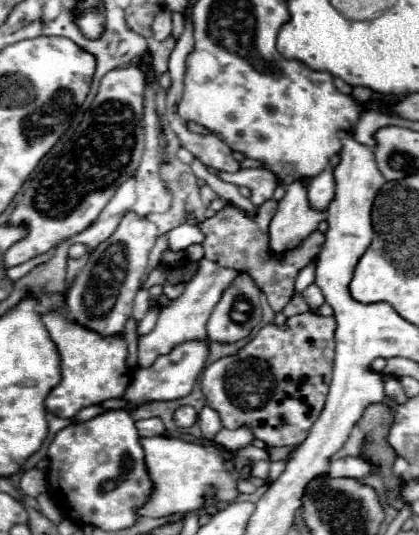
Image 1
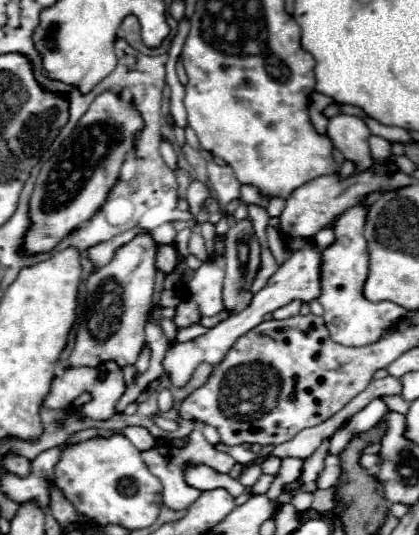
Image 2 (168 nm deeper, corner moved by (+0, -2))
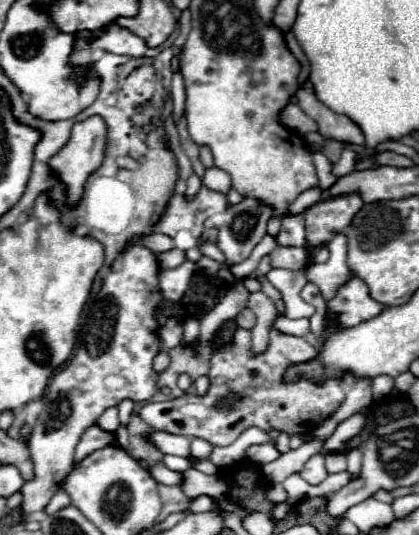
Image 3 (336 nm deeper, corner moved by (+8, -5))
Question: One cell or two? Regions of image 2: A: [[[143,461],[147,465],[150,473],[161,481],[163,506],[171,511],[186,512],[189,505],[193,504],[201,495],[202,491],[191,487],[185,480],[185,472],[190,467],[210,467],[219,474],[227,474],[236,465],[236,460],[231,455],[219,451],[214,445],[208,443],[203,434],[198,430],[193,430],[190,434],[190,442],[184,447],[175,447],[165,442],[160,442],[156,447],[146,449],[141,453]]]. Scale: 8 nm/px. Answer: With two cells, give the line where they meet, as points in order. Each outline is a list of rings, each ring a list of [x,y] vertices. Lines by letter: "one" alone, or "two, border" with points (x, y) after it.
A: one

